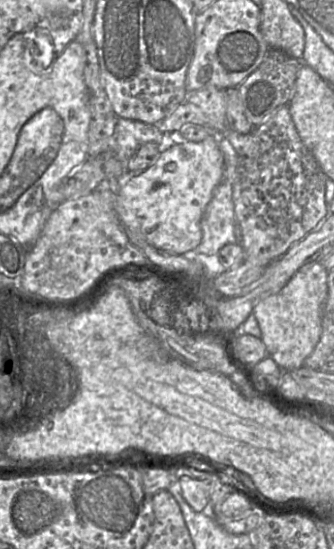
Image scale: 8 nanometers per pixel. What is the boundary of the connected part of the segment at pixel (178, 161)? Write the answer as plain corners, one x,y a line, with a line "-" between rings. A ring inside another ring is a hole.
219,139
164,146
152,166
121,183
116,193
116,212
126,229
154,248
172,255
193,252
202,239
202,217
223,174

